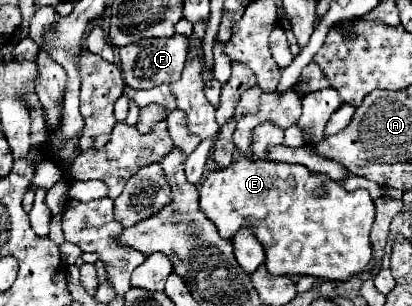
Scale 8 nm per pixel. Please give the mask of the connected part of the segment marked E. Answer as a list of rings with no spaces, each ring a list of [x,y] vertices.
[[[239,159],[237,163],[233,161],[229,167],[225,169],[219,169],[219,171],[213,171],[209,173],[209,177],[205,179],[205,183],[199,187],[199,195],[201,195],[201,209],[207,217],[211,217],[211,221],[217,225],[219,229],[219,235],[223,239],[233,239],[235,233],[241,229],[241,227],[249,227],[253,231],[253,235],[259,239],[259,243],[263,245],[265,249],[265,267],[271,275],[313,275],[313,277],[319,277],[319,279],[329,279],[329,281],[347,281],[349,277],[361,273],[367,263],[371,261],[373,257],[373,249],[371,249],[371,241],[369,241],[369,231],[371,231],[371,225],[373,225],[373,215],[375,215],[375,205],[369,197],[369,193],[365,189],[359,189],[359,191],[345,191],[345,187],[333,179],[329,179],[327,175],[323,173],[311,173],[307,167],[303,165],[291,165],[291,163],[275,163],[275,161],[253,161],[253,159]]]

